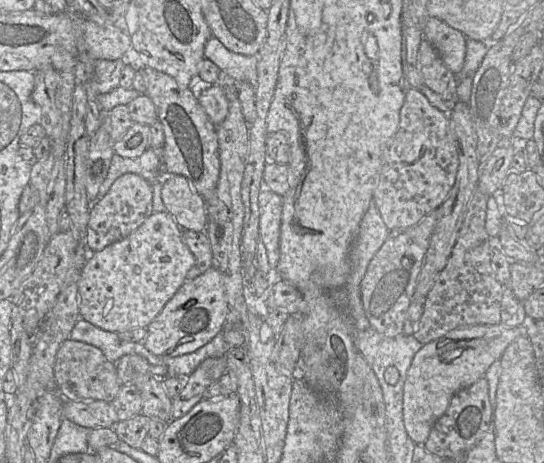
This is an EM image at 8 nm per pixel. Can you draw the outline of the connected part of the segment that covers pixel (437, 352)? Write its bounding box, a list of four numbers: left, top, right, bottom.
[403,323,527,445]

